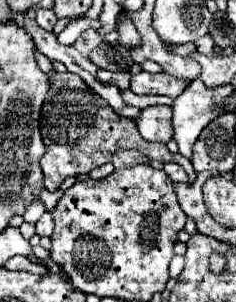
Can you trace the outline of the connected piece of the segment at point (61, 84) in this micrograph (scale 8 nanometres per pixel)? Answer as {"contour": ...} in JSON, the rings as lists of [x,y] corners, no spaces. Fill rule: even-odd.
{"contour":[[[55,73],[51,75],[51,91],[49,101],[43,105],[43,123],[41,123],[41,135],[47,153],[41,157],[41,169],[45,175],[45,187],[49,191],[59,189],[59,185],[65,181],[65,177],[75,177],[81,173],[89,173],[95,167],[101,167],[111,161],[113,153],[117,149],[137,149],[149,159],[159,159],[163,163],[179,163],[189,171],[189,161],[179,155],[171,153],[167,145],[163,143],[147,143],[139,137],[139,131],[131,119],[115,115],[115,111],[85,83],[81,77],[73,73]],[[51,115],[51,119],[47,119]]]}

